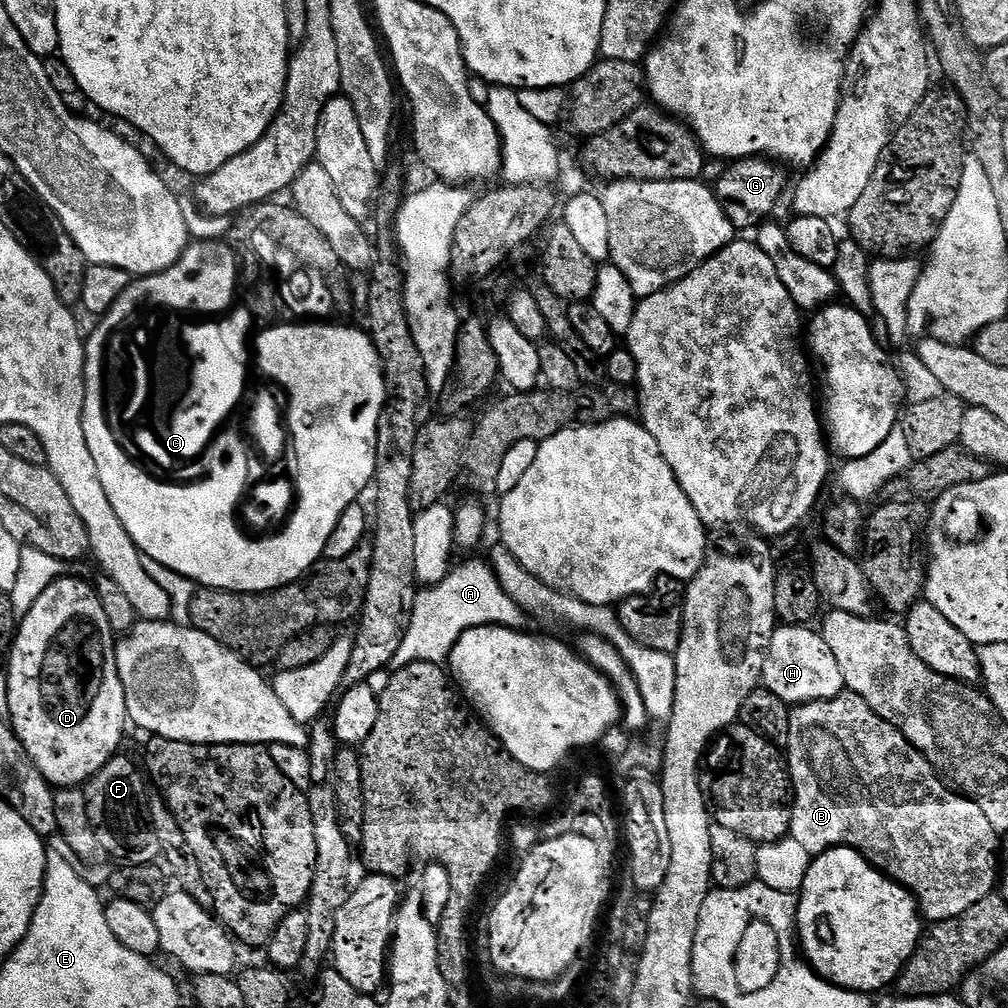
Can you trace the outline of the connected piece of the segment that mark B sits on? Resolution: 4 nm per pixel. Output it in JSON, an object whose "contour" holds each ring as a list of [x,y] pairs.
{"contour":[[[845,690],[839,696],[829,700],[795,705],[790,711],[790,738],[786,745],[786,759],[794,793],[790,836],[811,854],[829,852],[832,848],[852,848],[856,852],[863,852],[879,872],[889,876],[895,884],[900,884],[907,892],[911,892],[916,899],[921,917],[928,922],[957,920],[959,916],[966,914],[966,910],[970,910],[970,906],[974,906],[974,902],[986,898],[997,887],[996,840],[998,840],[998,834],[994,826],[990,826],[990,818],[982,814],[982,806],[978,806],[967,796],[949,787],[942,779],[941,773],[932,767],[931,762],[919,750],[912,747],[908,739],[895,726],[886,722],[878,714],[874,714],[874,710],[870,710],[868,703],[860,696]]]}

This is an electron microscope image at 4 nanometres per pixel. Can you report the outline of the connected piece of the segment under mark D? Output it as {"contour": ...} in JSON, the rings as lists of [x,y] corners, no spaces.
{"contour":[[[65,574],[50,585],[46,590],[42,590],[42,598],[30,606],[30,610],[23,613],[16,629],[16,638],[12,642],[12,653],[8,655],[6,665],[6,679],[8,682],[8,706],[7,715],[10,717],[12,729],[18,734],[22,746],[26,746],[26,754],[38,766],[38,770],[44,779],[52,785],[53,789],[78,788],[88,783],[89,778],[98,774],[102,766],[110,757],[117,755],[121,751],[120,743],[124,740],[124,727],[129,727],[130,721],[126,710],[126,694],[122,686],[122,678],[118,674],[118,662],[116,661],[116,646],[118,640],[110,626],[110,618],[106,618],[106,610],[102,608],[102,602],[98,598],[95,587],[84,580],[75,580],[71,574]]]}

